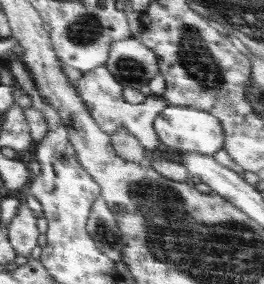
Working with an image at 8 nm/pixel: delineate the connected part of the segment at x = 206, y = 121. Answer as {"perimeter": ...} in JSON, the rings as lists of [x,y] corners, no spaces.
{"perimeter":[[[168,104],[154,120],[153,128],[161,143],[180,152],[195,152],[213,157],[223,149],[226,142],[226,133],[218,117],[192,106]]]}

